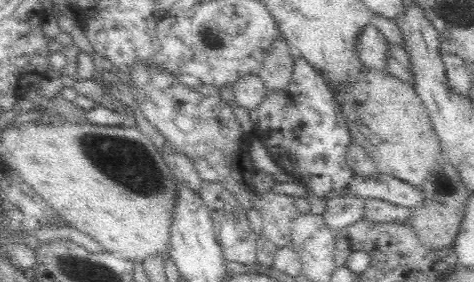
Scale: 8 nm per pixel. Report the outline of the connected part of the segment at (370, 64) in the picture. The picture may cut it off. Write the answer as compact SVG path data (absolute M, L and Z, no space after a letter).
M369 24L358 36L356 45L361 63L369 70L386 70L388 42Z

